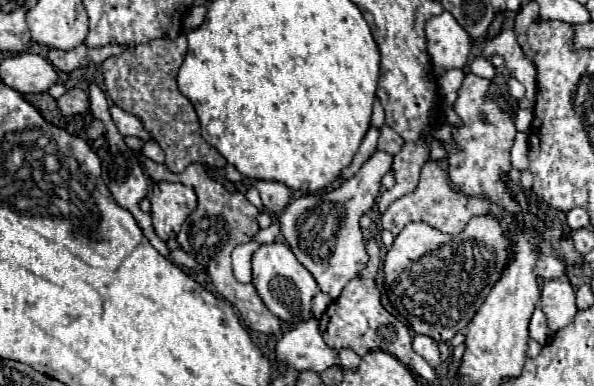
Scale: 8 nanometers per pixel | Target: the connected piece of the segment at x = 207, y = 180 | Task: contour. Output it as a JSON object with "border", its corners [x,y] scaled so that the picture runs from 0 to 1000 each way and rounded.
{"border":[[[244,402],[234,407],[244,448],[258,464],[258,469],[301,469],[315,484],[325,484],[328,500],[332,500],[332,516],[335,516],[335,531],[328,541],[328,552],[322,562],[311,567],[308,588],[305,588],[305,604],[298,609],[298,630],[301,640],[318,655],[335,687],[345,692],[348,712],[355,718],[355,733],[359,744],[365,749],[369,764],[375,764],[409,821],[409,837],[426,852],[426,858],[436,858],[436,863],[466,863],[476,837],[453,811],[453,801],[443,790],[443,780],[436,775],[433,754],[426,738],[409,738],[402,733],[396,718],[392,718],[392,702],[389,702],[389,650],[406,635],[406,630],[416,630],[429,614],[429,604],[436,598],[436,583],[433,583],[433,557],[436,557],[436,541],[429,531],[423,531],[416,521],[416,510],[406,500],[406,495],[396,495],[396,500],[386,500],[372,474],[359,469],[348,448],[345,448],[345,433],[335,427],[335,422],[325,422],[318,427],[308,448],[291,448],[285,443],[278,427],[271,422],[261,422],[254,412],[247,412]]]}

